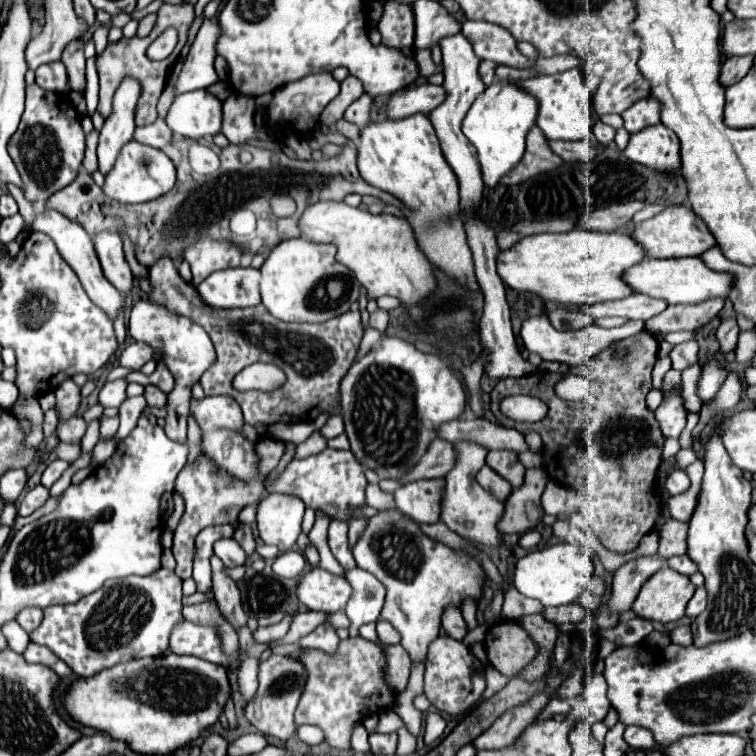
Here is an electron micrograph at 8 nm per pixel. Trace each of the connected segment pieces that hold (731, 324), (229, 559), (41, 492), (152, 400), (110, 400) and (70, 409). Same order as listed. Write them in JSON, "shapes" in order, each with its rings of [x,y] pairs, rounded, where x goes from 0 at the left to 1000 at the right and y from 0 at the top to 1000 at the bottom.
{"shapes":[[[[963,419],[963,422],[955,422],[950,438],[947,438],[947,446],[950,446],[950,454],[952,454],[952,464],[955,467],[963,467],[974,459],[974,451],[976,451],[976,427],[971,419]]],[[[291,713],[283,718],[283,734],[294,739],[296,750],[315,750],[325,745],[325,734],[310,713]]],[[[48,642],[42,649],[37,649],[34,655],[32,655],[32,660],[26,663],[26,668],[24,668],[24,681],[29,681],[29,684],[37,684],[37,681],[42,681],[50,671],[56,671],[58,668],[58,663],[66,657],[66,647],[61,647],[58,642]]],[[[196,509],[193,517],[190,517],[190,525],[196,530],[196,538],[204,538],[204,541],[214,541],[220,536],[220,522],[209,515],[209,512],[201,512]]],[[[167,501],[143,504],[132,517],[132,533],[138,538],[159,538],[164,528],[167,528]]],[[[93,501],[93,504],[85,504],[74,517],[74,528],[77,528],[77,536],[74,536],[74,549],[77,549],[77,557],[82,554],[95,554],[103,544],[103,536],[106,536],[106,512]]]]}

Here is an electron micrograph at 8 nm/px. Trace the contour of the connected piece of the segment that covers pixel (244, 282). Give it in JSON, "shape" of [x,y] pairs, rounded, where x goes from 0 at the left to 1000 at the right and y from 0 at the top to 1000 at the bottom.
{"shape":[[[307,353],[307,356],[283,358],[262,377],[262,385],[267,396],[280,406],[291,409],[333,406],[344,401],[341,372],[344,372],[341,356]]]}

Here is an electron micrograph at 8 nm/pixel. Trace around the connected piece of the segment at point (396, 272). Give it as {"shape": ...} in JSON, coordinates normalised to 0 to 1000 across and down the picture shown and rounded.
{"shape":[[[421,266],[402,276],[394,290],[399,313],[415,321],[439,321],[447,327],[444,343],[458,351],[487,382],[487,393],[526,393],[534,403],[556,403],[579,380],[571,351],[553,329],[550,313],[537,290],[521,284],[492,284],[452,266]]]}

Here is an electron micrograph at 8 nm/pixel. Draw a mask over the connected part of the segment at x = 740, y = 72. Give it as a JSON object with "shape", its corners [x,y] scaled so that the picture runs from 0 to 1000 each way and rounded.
{"shape":[[[971,73],[971,75],[963,75],[963,78],[955,83],[952,110],[955,110],[958,115],[971,112],[974,107],[979,107],[979,104],[992,94],[995,86],[997,86],[997,73]]]}

